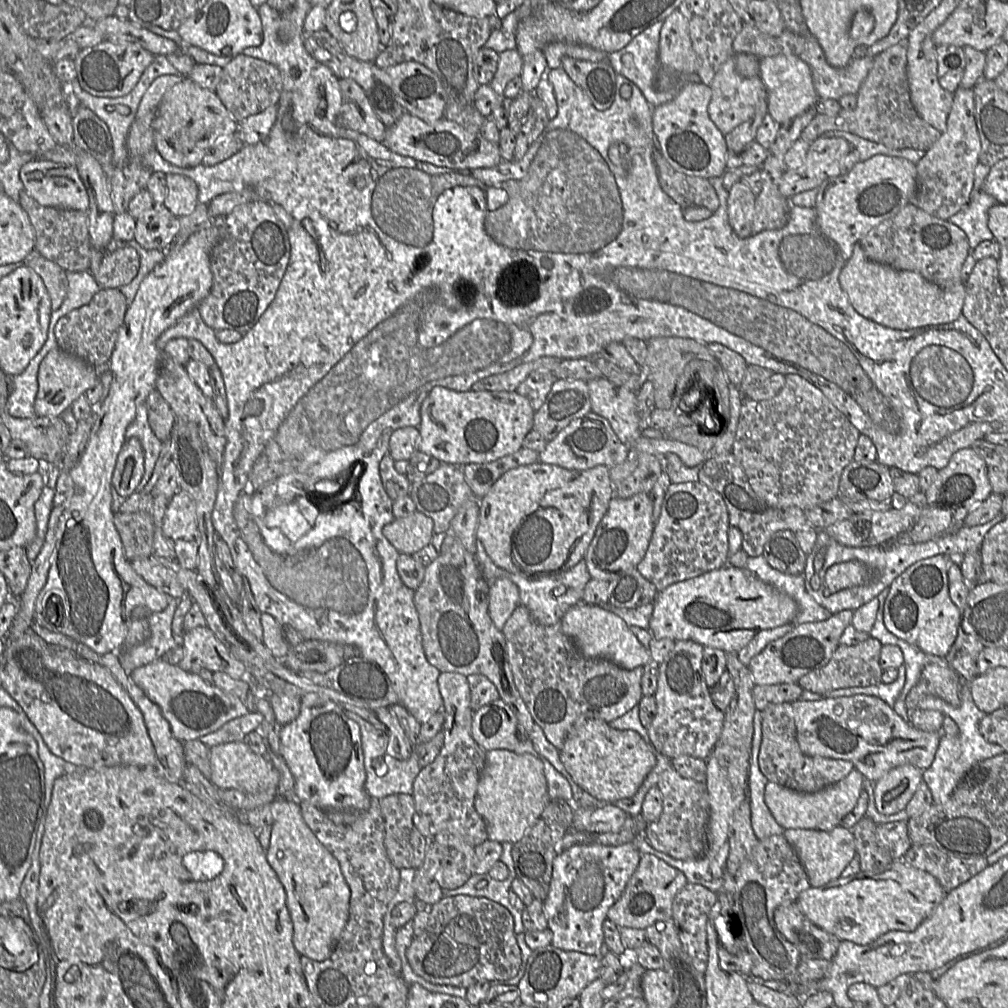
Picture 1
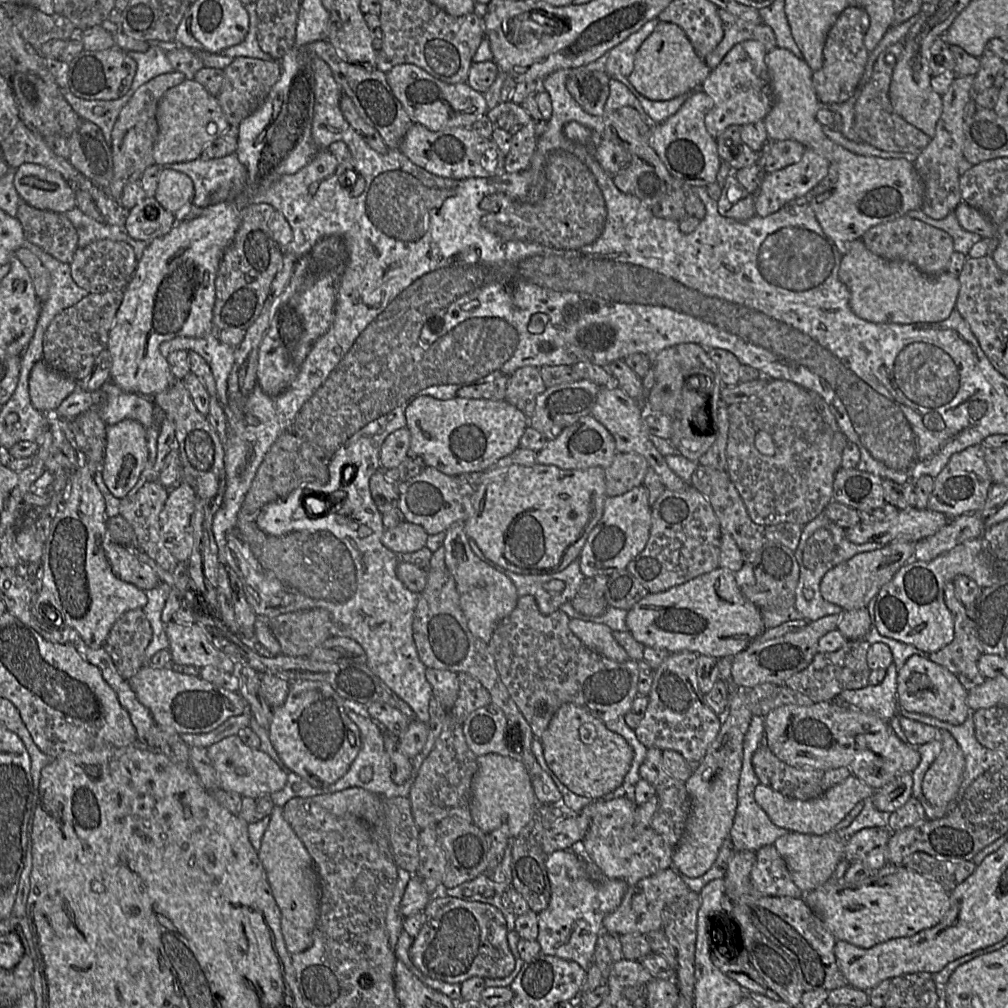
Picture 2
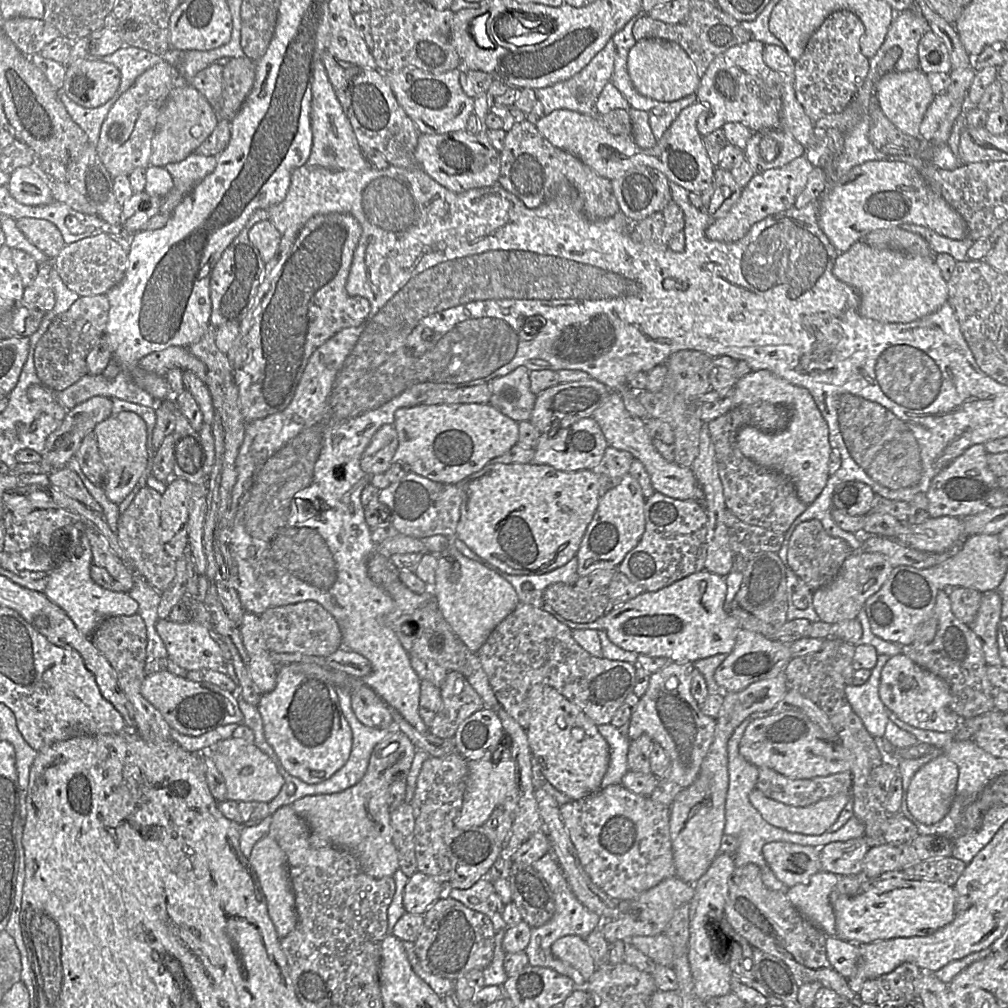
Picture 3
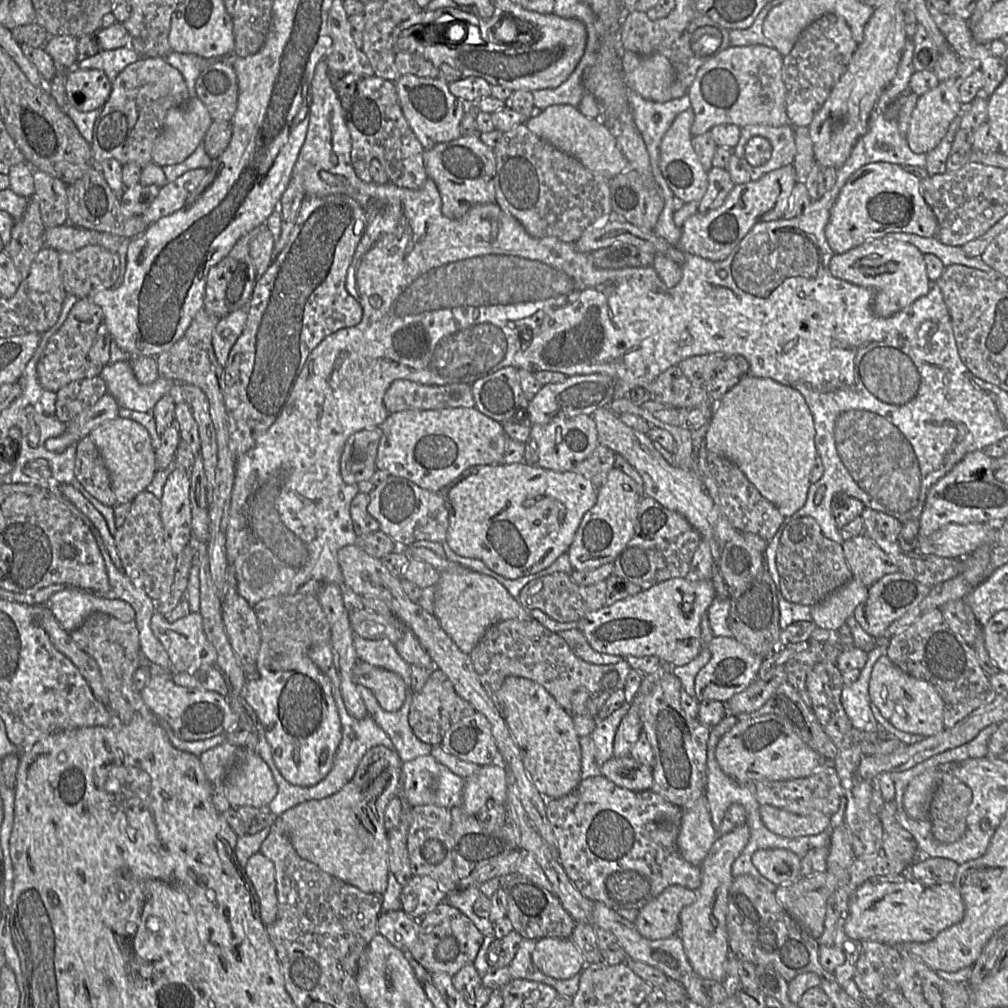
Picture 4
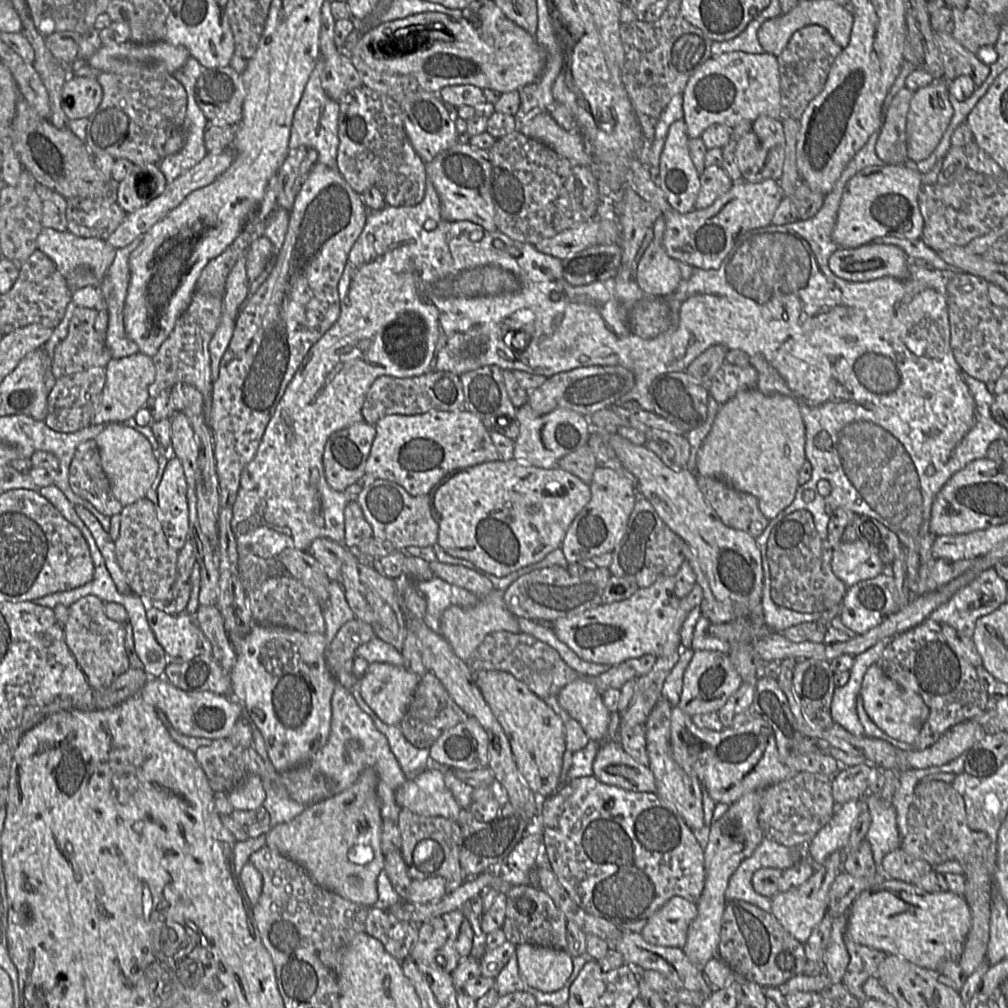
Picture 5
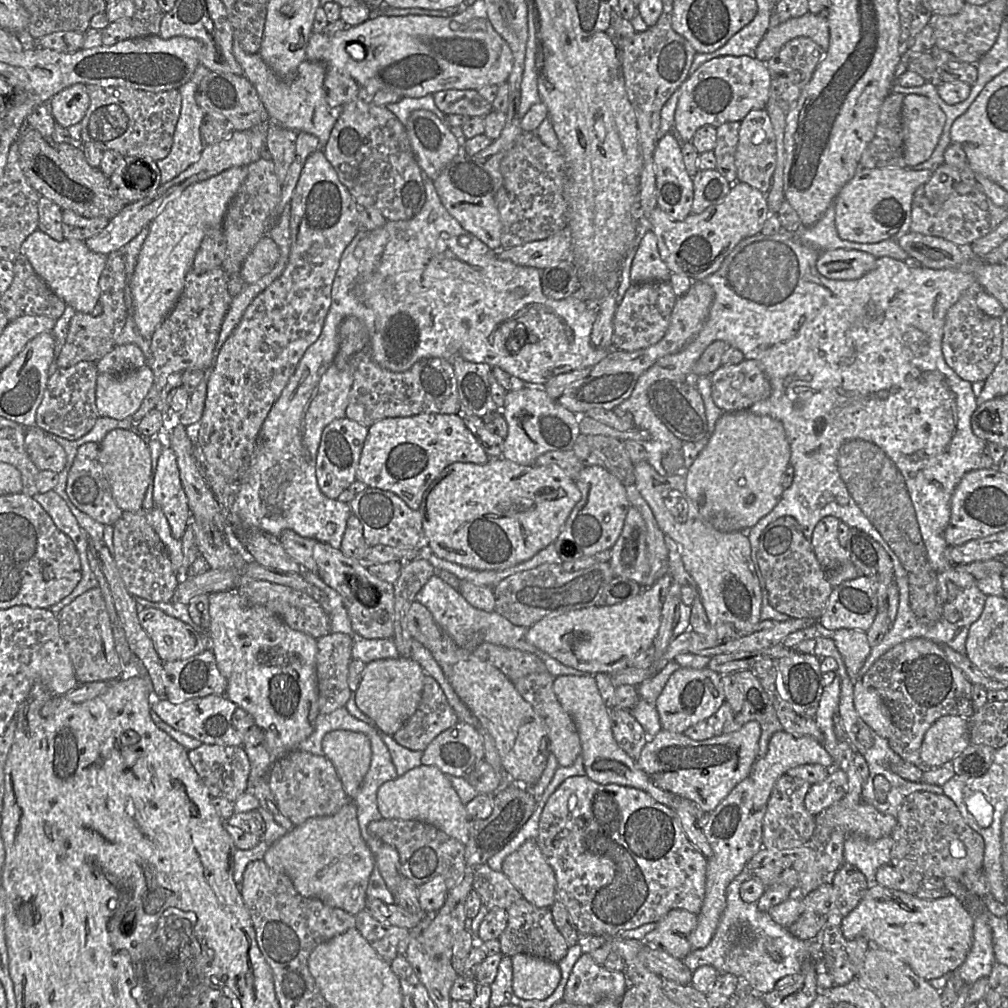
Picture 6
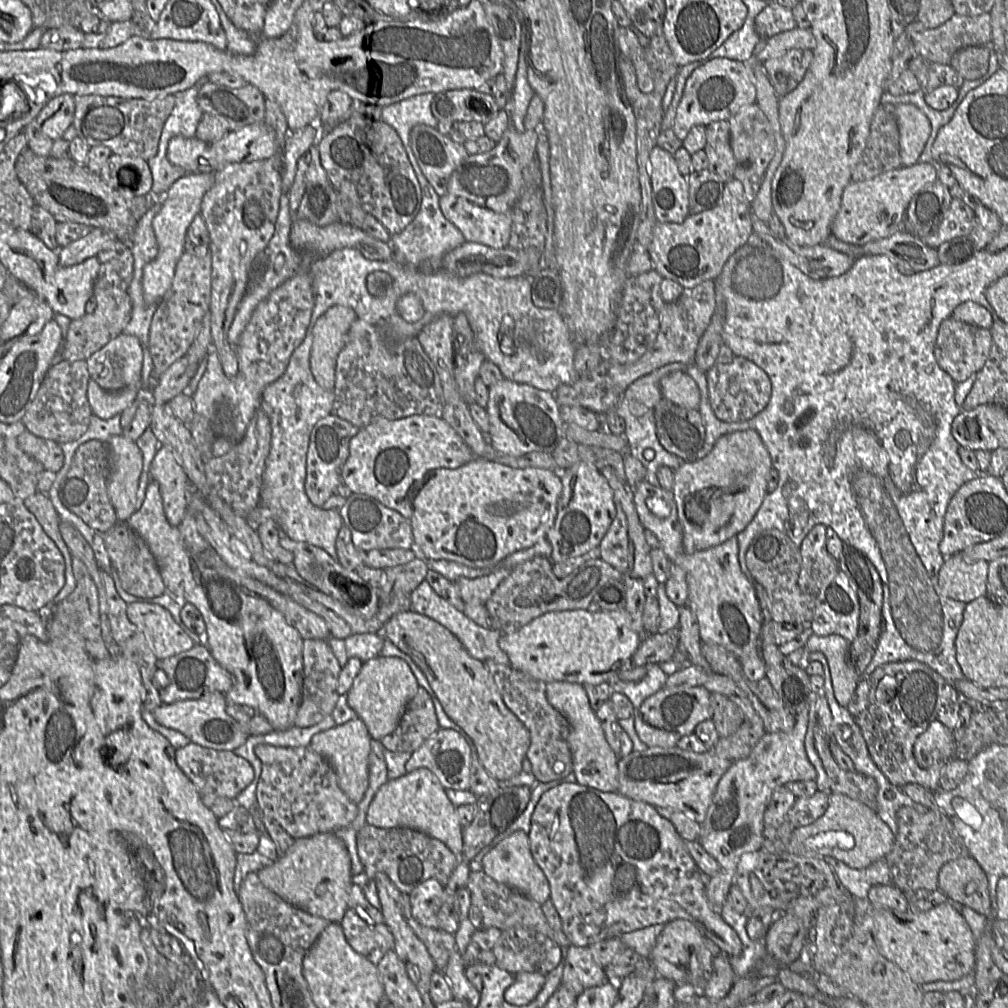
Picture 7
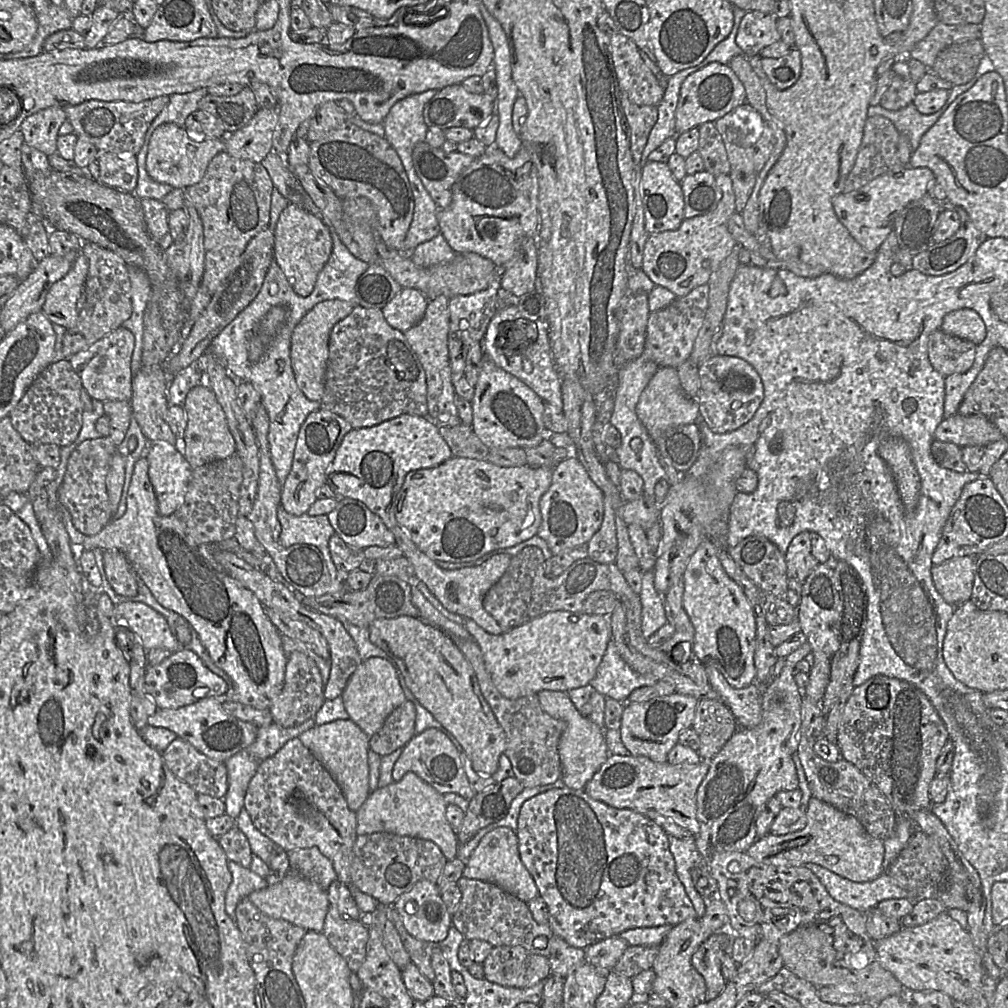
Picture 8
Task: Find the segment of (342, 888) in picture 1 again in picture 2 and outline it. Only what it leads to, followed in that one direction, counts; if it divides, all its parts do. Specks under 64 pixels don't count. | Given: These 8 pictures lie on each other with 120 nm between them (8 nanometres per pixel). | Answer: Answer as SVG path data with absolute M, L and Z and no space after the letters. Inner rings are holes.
M274 806L258 851L273 897L281 913L281 931L287 951L300 953L312 945L320 901L320 882L313 860L283 817L283 808Z

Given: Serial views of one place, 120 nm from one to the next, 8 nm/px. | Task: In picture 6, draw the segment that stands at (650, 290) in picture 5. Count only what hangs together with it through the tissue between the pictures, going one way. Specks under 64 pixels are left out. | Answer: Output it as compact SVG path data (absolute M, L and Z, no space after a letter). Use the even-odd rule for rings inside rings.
M649 229L642 238L633 259L630 280L632 283L669 281L670 275L670 270L660 257L657 237L652 229Z

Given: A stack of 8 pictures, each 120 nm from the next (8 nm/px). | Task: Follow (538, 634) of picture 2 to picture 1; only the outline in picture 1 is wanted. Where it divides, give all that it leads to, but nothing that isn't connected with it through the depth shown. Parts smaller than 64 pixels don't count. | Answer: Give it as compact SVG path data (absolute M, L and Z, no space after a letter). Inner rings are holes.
M519 604L514 609L501 631L505 637L515 686L533 721L542 728L547 740L558 750L562 749L567 734L576 724L590 719L601 719L610 723L638 705L643 697L641 678L644 667L627 670L607 659L585 657L563 633L560 622L549 626L541 625L533 619L524 605Z

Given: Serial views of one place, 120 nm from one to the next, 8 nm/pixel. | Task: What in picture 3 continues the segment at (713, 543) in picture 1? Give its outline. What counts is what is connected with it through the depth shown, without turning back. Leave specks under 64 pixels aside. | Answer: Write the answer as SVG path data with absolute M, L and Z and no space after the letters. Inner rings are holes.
M655 492L646 499L645 531L639 543L617 567L646 592L655 592L693 573L703 571L706 559L707 515L702 502L679 500Z

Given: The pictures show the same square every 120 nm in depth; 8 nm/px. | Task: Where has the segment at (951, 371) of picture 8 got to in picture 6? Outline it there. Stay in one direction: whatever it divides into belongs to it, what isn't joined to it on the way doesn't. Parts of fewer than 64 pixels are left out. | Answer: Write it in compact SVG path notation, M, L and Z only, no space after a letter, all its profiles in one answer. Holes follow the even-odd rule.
M963 294L947 311L942 337L942 353L948 366L968 382L985 380L1001 358L1002 330L1000 318L994 318L979 309L974 295Z

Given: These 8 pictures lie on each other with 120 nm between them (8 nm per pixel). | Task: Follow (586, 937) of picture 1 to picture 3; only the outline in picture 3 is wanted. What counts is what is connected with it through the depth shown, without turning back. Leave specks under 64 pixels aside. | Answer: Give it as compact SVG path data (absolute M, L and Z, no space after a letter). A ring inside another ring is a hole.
M551 851L531 865L543 876L552 890L555 912L547 923L538 928L532 928L530 941L525 950L529 960L528 964L531 966L551 968L559 974L571 978L575 983L576 989L585 990L586 979L578 970L554 957L551 952L551 946L556 940L567 935L576 935L585 939L593 930L600 929L603 919L596 913L589 911L577 899L565 878L561 866Z

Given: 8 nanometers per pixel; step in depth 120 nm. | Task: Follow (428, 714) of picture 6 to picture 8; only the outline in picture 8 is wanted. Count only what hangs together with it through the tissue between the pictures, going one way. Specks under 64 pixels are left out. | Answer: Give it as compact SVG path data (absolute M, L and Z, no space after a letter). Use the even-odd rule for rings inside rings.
M406 701L369 738L369 749L381 757L402 749L415 735L415 720L416 706L412 701Z

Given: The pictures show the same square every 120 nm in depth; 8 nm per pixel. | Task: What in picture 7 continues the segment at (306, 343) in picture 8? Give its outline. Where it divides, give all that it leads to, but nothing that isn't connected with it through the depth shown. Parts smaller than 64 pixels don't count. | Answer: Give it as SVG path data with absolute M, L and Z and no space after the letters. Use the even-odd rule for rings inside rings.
M334 305L317 319L311 330L310 370L317 384L325 390L333 389L337 356L356 318L352 308Z

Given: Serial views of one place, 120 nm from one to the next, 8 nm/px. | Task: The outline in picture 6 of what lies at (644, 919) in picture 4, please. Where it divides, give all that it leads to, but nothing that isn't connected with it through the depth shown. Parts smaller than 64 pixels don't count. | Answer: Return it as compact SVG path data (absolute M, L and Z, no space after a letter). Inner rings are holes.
M673 909L642 941L646 945L666 951L676 959L683 960L693 950L689 936L696 928L697 922L697 915L683 909Z

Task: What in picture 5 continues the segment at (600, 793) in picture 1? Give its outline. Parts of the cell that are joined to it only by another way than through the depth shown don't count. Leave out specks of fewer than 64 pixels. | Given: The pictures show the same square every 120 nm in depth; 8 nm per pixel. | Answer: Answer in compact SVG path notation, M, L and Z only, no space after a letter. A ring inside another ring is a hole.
M480 670L474 673L474 682L501 724L524 781L535 795L548 797L556 793L561 788L560 775L566 751L565 728L561 718L509 672Z

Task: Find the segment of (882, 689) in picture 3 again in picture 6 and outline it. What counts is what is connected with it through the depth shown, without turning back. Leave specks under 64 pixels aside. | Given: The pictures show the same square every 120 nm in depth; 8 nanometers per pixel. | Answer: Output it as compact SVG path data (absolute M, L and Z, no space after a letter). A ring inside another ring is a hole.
M861 678L854 685L854 706L863 721L880 737L888 739L892 735L889 707L875 689L863 685Z

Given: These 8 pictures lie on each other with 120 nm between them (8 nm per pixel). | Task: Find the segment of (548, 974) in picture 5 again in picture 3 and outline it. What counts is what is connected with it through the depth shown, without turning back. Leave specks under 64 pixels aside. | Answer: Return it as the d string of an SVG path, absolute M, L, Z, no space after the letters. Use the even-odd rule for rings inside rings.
M567 935L556 940L551 946L554 957L578 970L586 979L596 970L590 948L585 939L576 935Z

